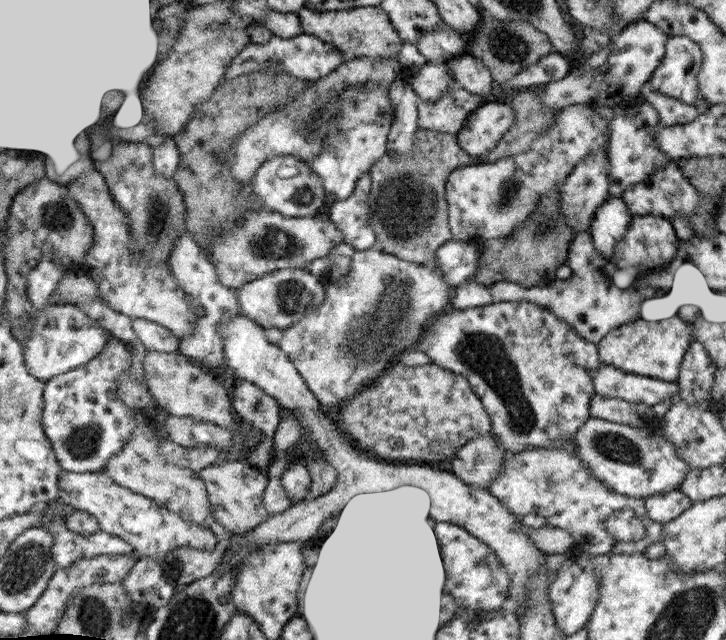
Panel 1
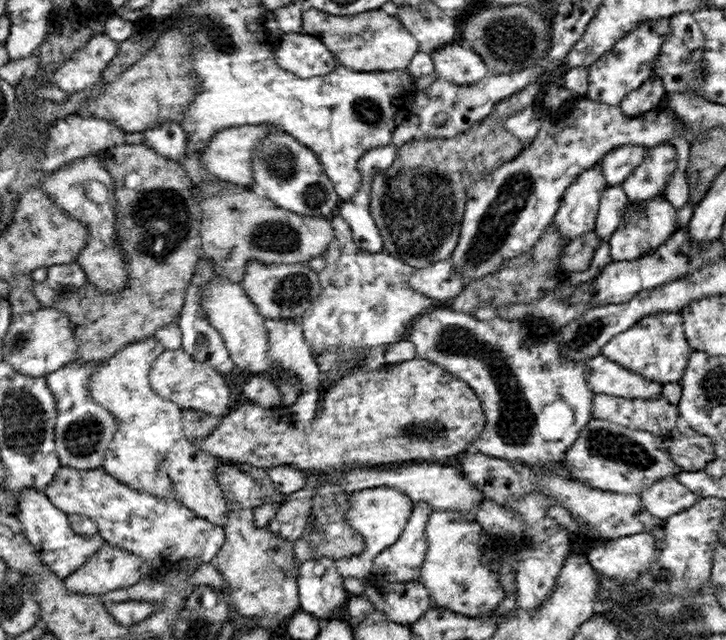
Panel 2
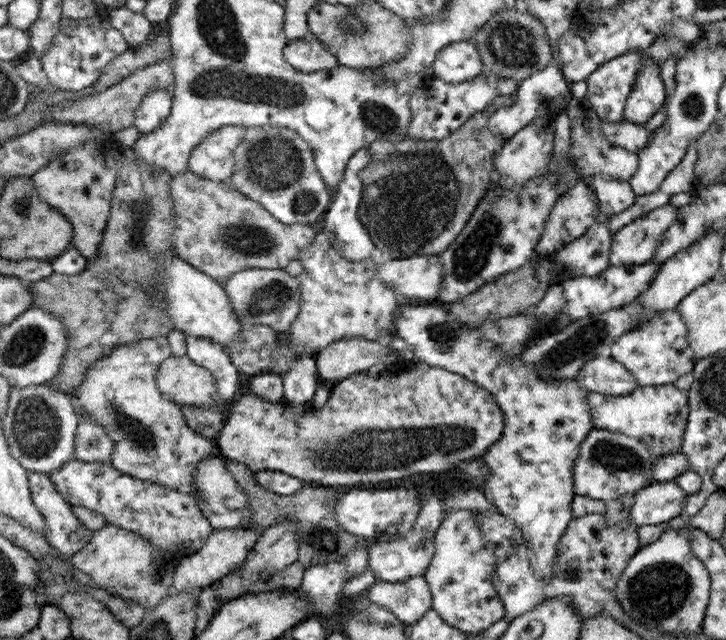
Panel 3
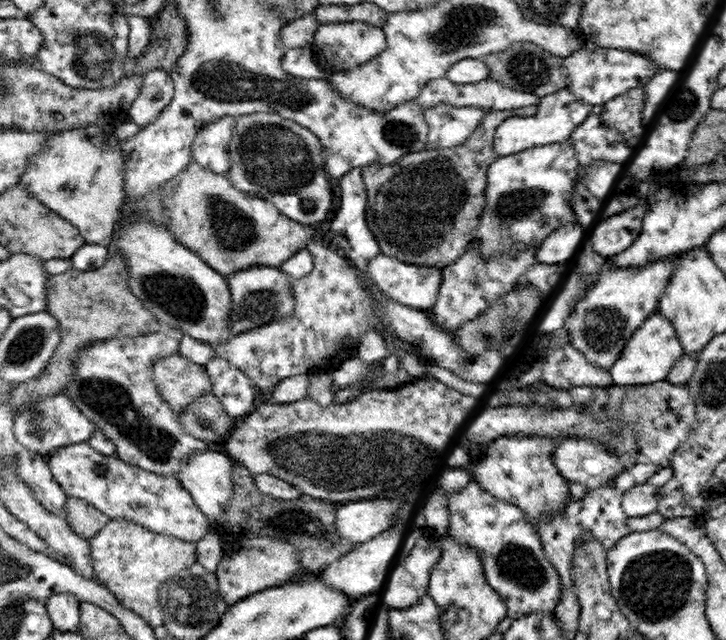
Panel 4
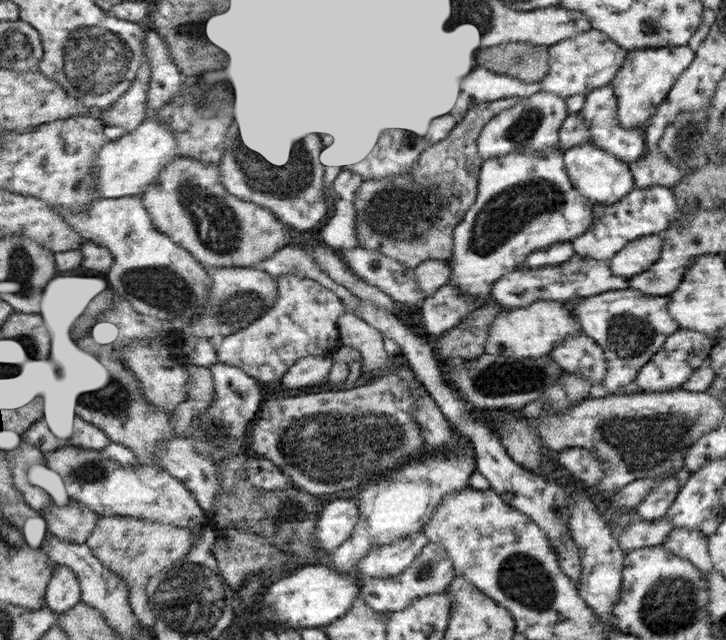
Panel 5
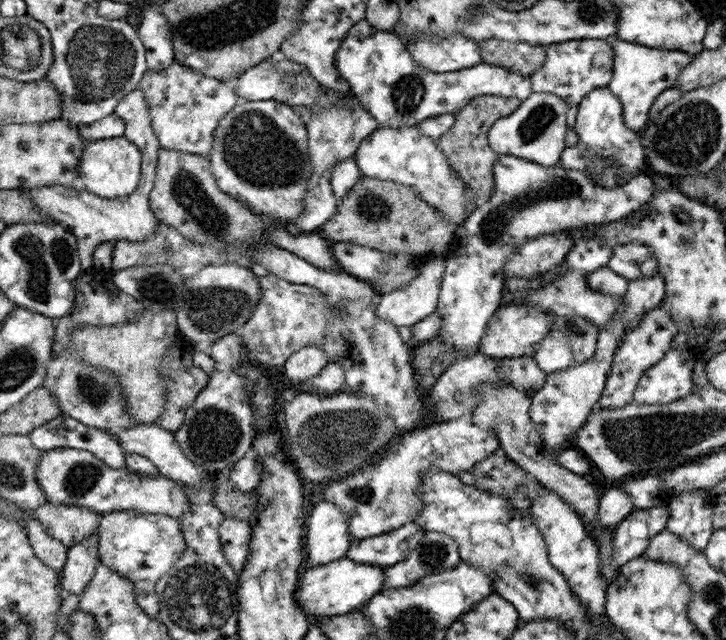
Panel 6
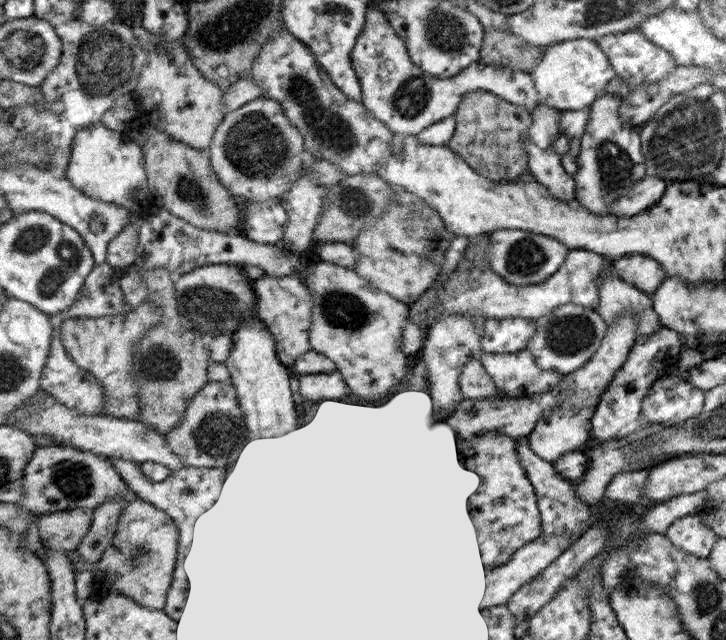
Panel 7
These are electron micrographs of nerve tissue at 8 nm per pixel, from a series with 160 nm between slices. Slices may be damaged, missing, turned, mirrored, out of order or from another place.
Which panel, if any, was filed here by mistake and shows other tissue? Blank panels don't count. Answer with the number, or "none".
none

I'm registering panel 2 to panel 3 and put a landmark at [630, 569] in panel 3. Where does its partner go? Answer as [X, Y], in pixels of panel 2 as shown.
[635, 558]

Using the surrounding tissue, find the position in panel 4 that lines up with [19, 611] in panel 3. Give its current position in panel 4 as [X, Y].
[25, 613]

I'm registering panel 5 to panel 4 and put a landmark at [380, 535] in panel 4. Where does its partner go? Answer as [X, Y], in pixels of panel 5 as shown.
[365, 531]

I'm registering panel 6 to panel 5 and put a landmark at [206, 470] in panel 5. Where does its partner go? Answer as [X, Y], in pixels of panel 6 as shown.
[203, 470]

